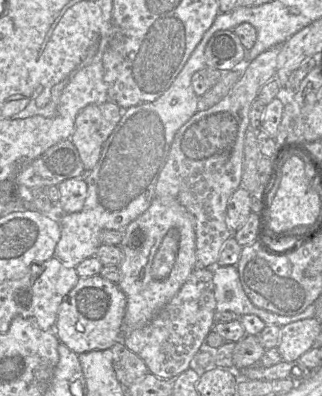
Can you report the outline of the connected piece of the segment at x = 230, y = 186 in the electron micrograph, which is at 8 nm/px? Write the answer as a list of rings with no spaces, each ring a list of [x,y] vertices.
[[[274,46],[242,66],[239,81],[230,92],[217,104],[197,111],[175,134],[167,161],[159,174],[155,185],[156,197],[172,198],[193,216],[195,224],[197,267],[216,266],[220,251],[233,232],[227,224],[227,205],[232,194],[241,186],[243,172],[244,139],[250,128],[250,109],[257,99],[261,88],[276,77],[284,65],[284,49]]]

